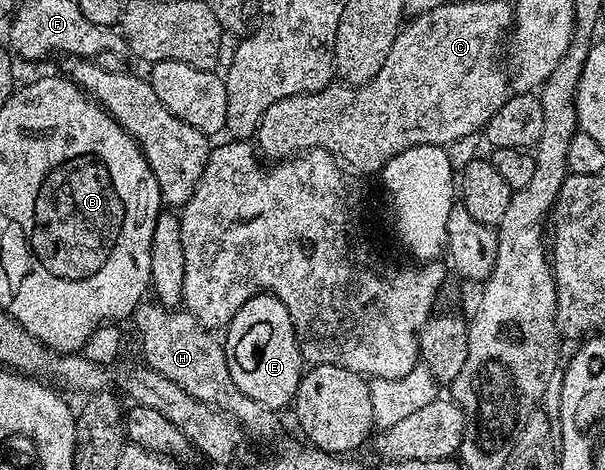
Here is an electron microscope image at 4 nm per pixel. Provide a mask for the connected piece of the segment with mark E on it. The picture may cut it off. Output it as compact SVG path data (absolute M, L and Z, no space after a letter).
M269 292L248 298L224 329L224 347L232 382L236 382L252 402L260 402L267 410L279 410L293 401L304 375L304 361L292 318L280 298Z

